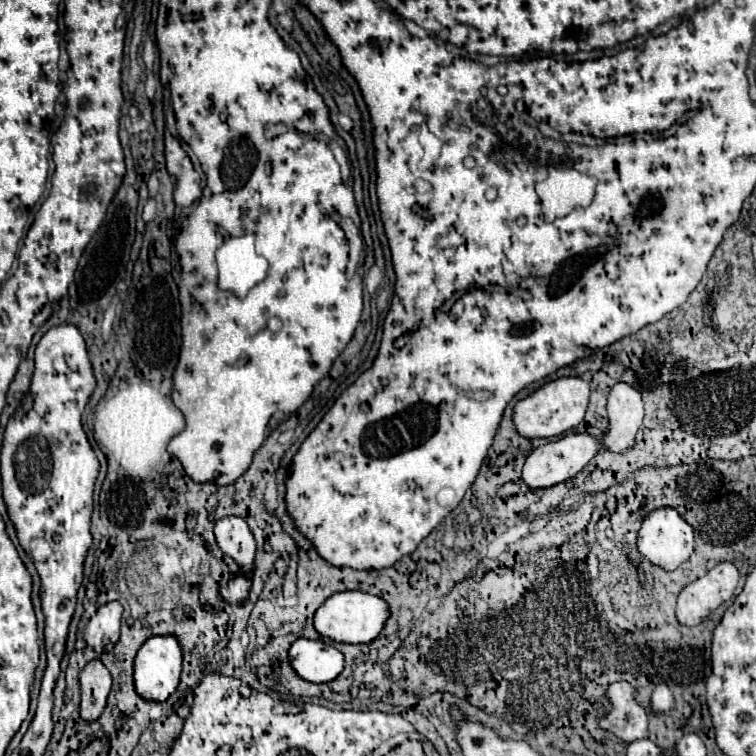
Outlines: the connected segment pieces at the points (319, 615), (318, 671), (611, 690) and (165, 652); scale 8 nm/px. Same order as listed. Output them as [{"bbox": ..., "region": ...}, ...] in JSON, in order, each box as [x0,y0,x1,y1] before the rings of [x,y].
[{"bbox":[314,590,390,644],"region":[[[348,590],[348,592],[336,592],[332,594],[314,614],[314,626],[316,630],[332,638],[336,642],[346,642],[346,644],[370,644],[382,634],[382,628],[386,626],[386,620],[390,618],[390,608],[388,604],[368,592],[360,590]]]},{"bbox":[290,638,344,682],"region":[[[298,638],[290,646],[290,666],[308,682],[330,682],[344,668],[344,656],[338,648],[322,642]]]},{"bbox":[598,682,648,744],"region":[[[614,682],[606,688],[604,698],[610,702],[606,714],[598,716],[598,726],[612,732],[624,744],[648,738],[648,714],[636,702],[636,692],[630,682]]]},{"bbox":[134,636,182,702],"region":[[[152,636],[140,646],[134,662],[134,684],[136,692],[142,698],[164,702],[178,688],[180,674],[182,674],[182,648],[176,636]]]}]

